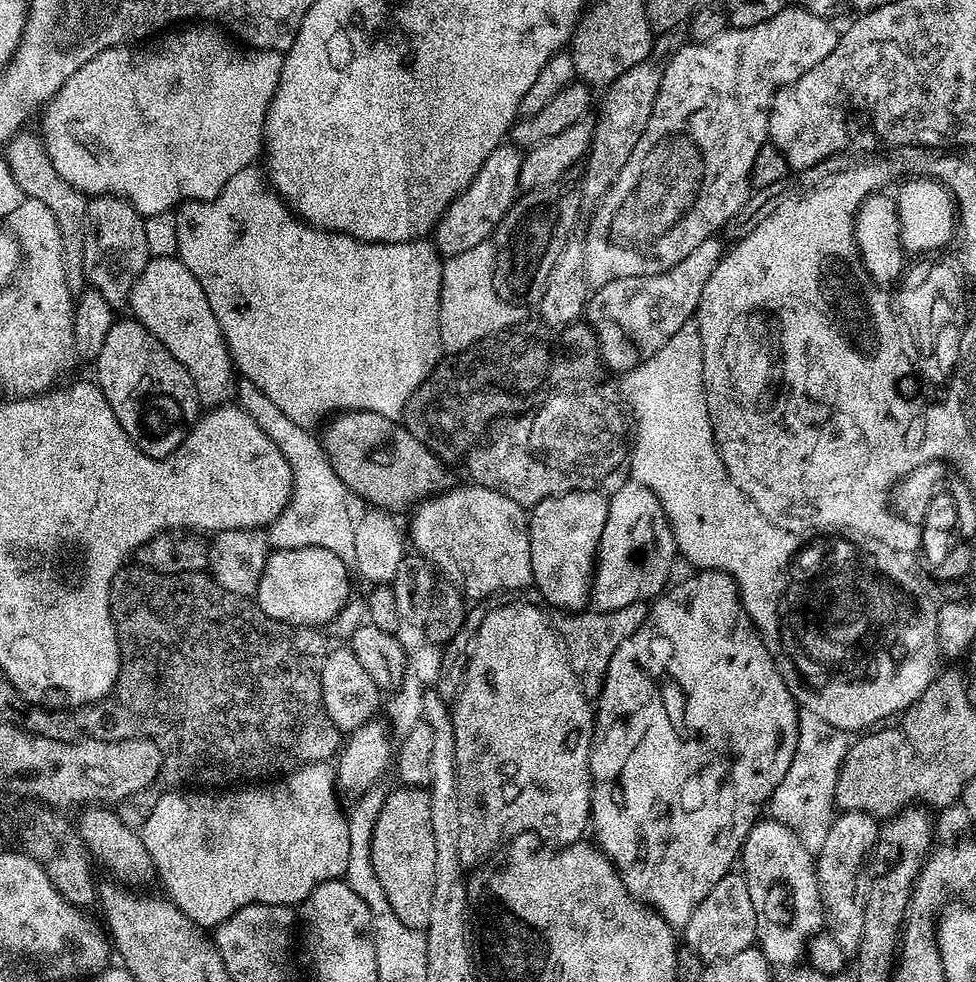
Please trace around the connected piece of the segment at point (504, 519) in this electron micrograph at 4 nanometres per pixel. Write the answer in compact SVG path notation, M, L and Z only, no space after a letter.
M471 487L449 488L415 505L411 513L411 547L413 544L416 547L413 549L465 597L492 596L495 592L516 592L529 587L532 584L529 513L518 502L506 498L506 494Z

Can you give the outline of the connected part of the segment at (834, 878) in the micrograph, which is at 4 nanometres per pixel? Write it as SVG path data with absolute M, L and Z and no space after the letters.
M844 810L835 817L826 835L822 850L815 857L816 877L820 897L824 903L827 935L842 946L845 954L854 954L862 942L865 889L860 888L860 875L864 872L864 859L873 855L881 825L877 817L867 816L859 810Z

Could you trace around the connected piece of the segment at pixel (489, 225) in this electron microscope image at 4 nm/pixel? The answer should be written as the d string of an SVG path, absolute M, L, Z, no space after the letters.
M512 144L500 145L490 152L478 174L471 180L471 185L448 205L443 218L435 226L432 238L441 255L457 256L491 239L497 225L518 198L522 160L521 149Z

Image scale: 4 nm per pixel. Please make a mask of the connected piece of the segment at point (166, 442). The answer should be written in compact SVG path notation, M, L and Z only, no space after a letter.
M117 319L110 326L110 334L106 334L102 350L98 350L94 361L94 380L100 385L106 402L110 402L110 410L114 410L122 430L126 430L138 451L156 460L163 460L165 456L176 452L180 443L188 437L192 425L201 415L202 405L194 378L190 378L186 366L182 366L182 362L178 362L178 358L174 358L174 354L170 354L170 350L166 350L166 346L162 346L162 342L158 342L158 338L154 338L154 334L150 334L150 330L146 330L139 320L127 319Z

